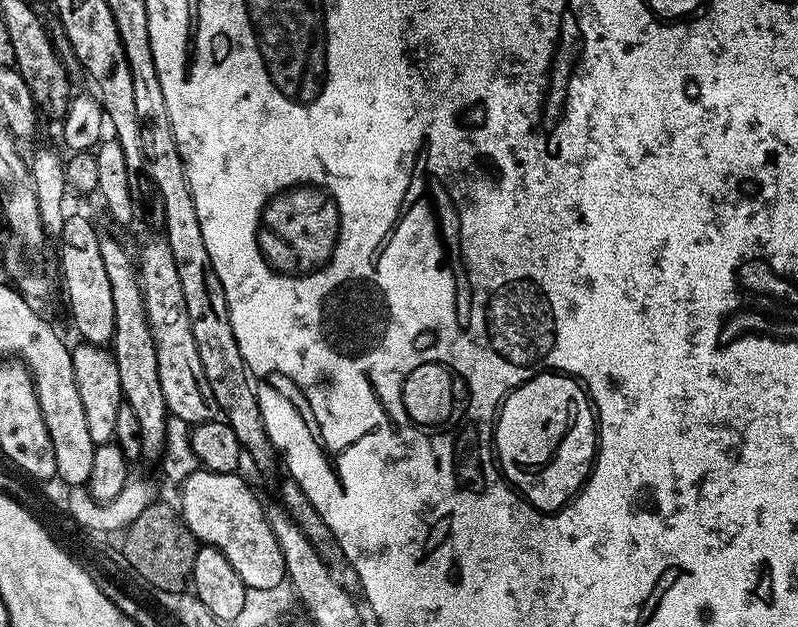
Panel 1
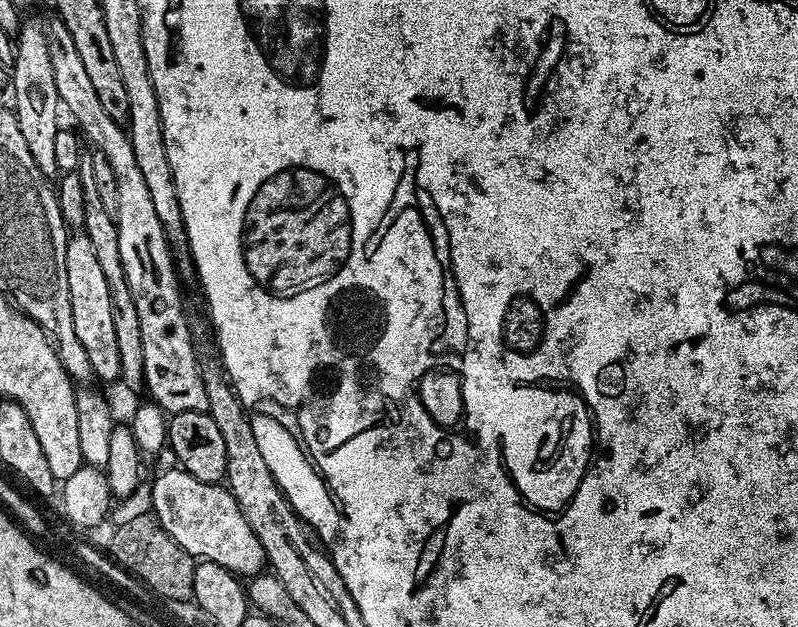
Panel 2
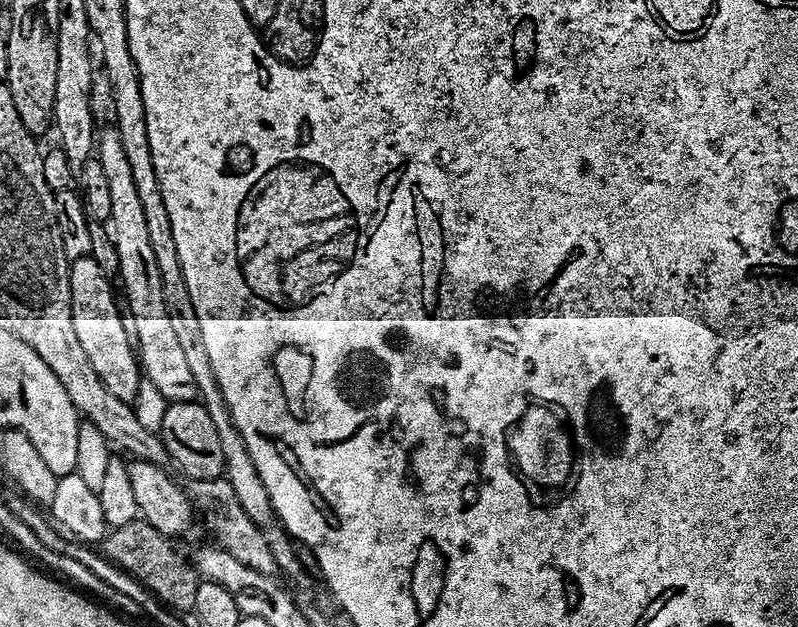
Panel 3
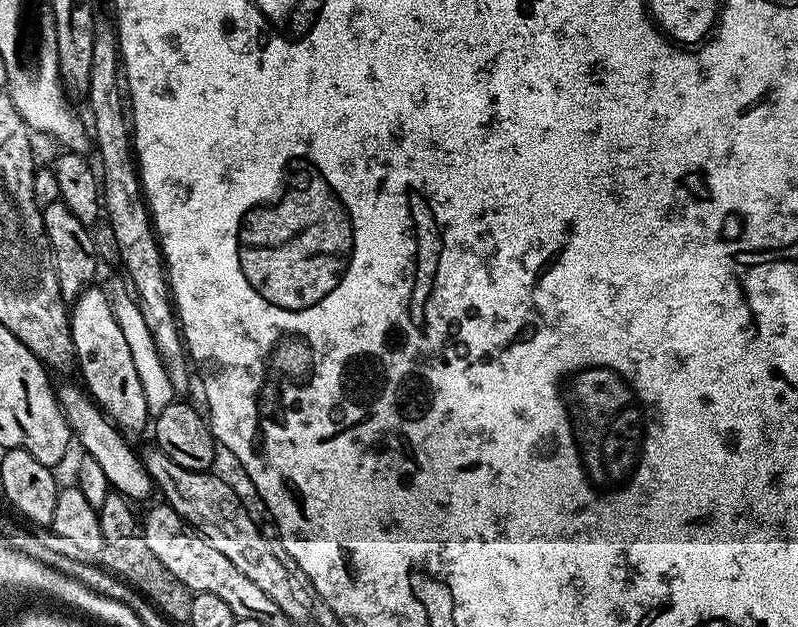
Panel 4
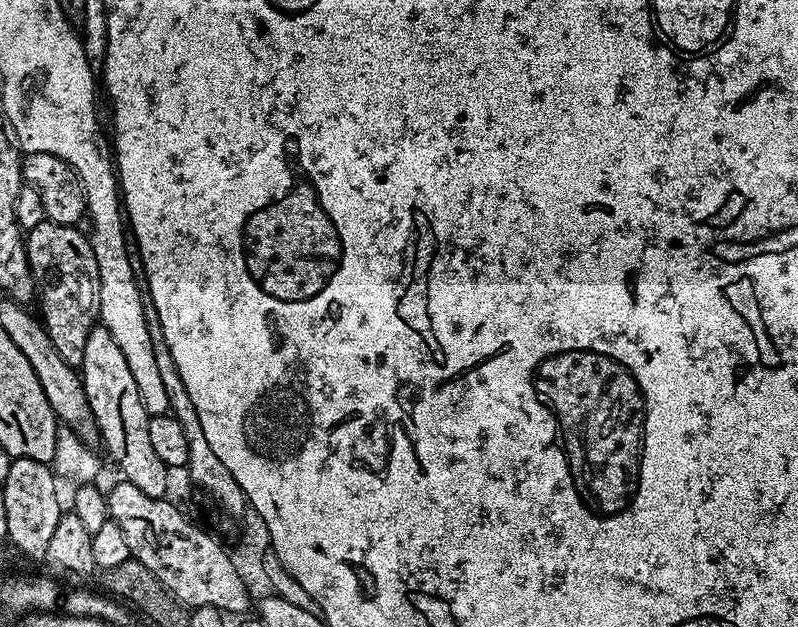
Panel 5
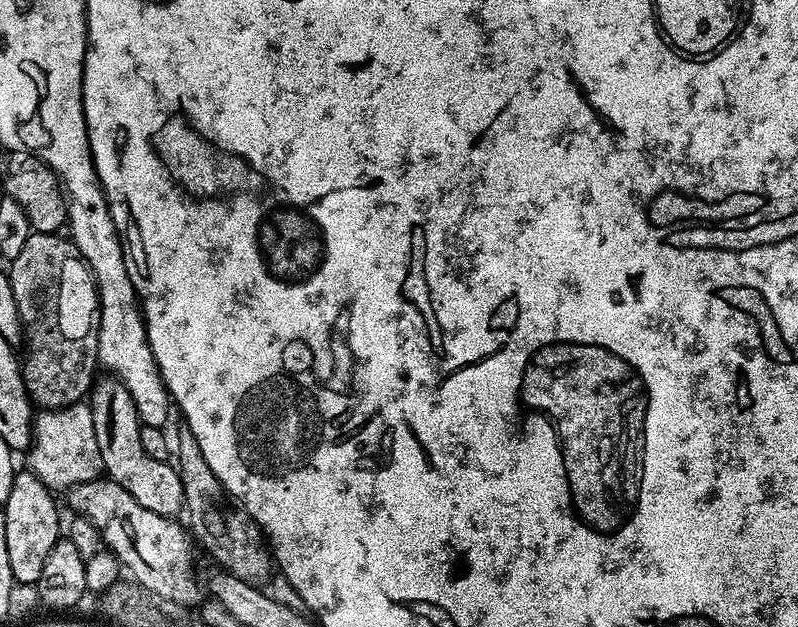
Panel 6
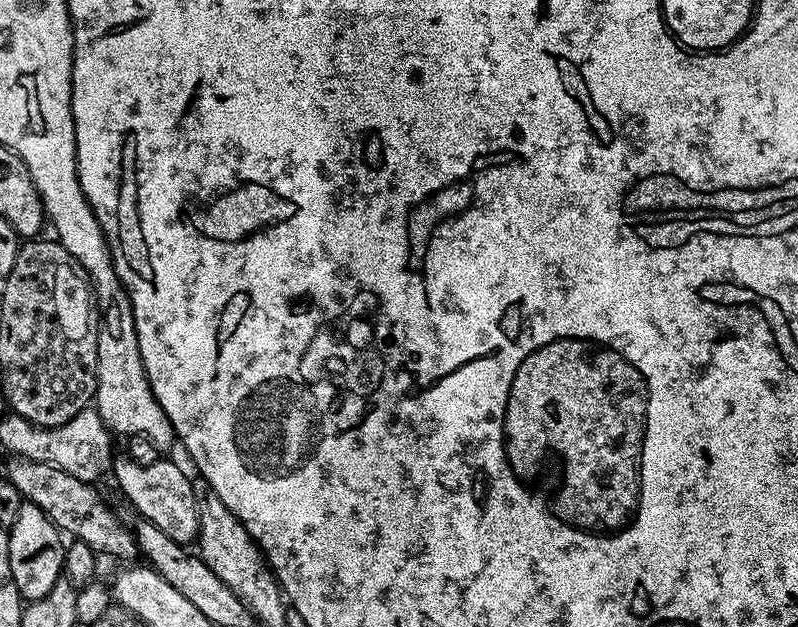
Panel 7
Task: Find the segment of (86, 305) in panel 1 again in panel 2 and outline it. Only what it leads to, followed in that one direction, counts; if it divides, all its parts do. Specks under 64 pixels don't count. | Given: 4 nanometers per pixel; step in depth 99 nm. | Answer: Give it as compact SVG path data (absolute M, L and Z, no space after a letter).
M83 230L69 235L66 246L66 282L70 282L70 310L74 314L74 334L78 334L78 342L82 342L82 347L86 350L86 355L90 357L92 375L100 380L120 380L122 370L122 354L118 354L118 342L114 338L114 310L110 302L110 286L106 286L106 274L102 274L102 269L94 251L94 245Z

